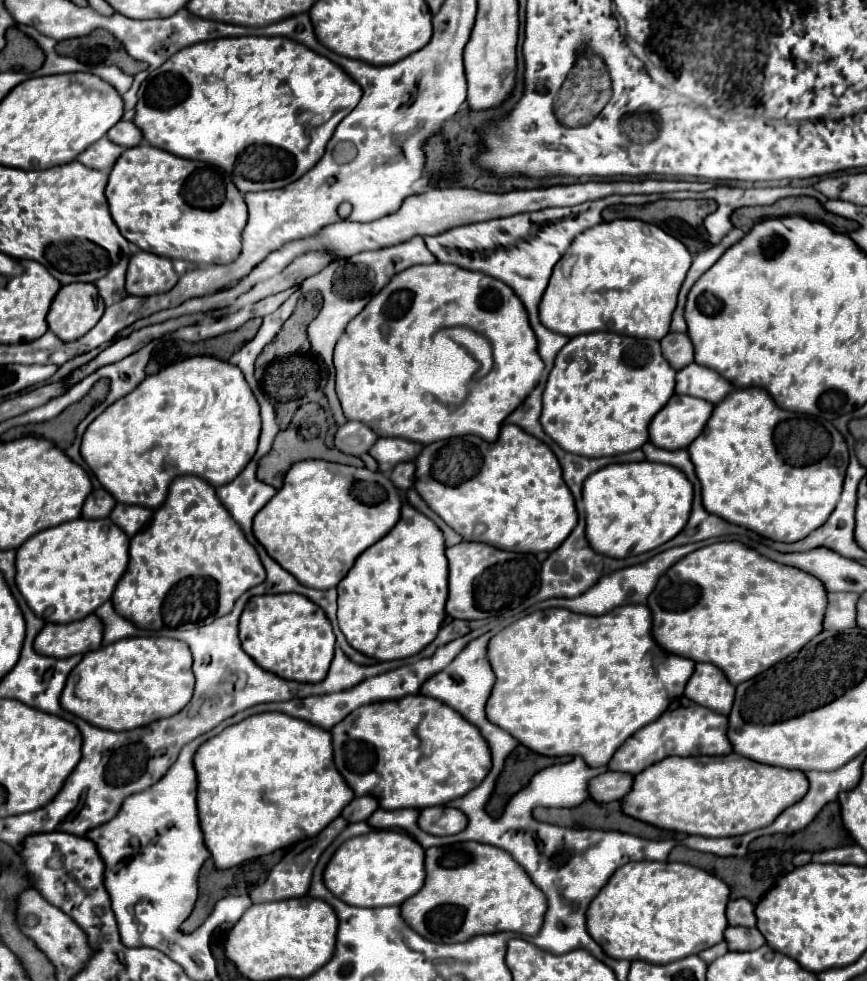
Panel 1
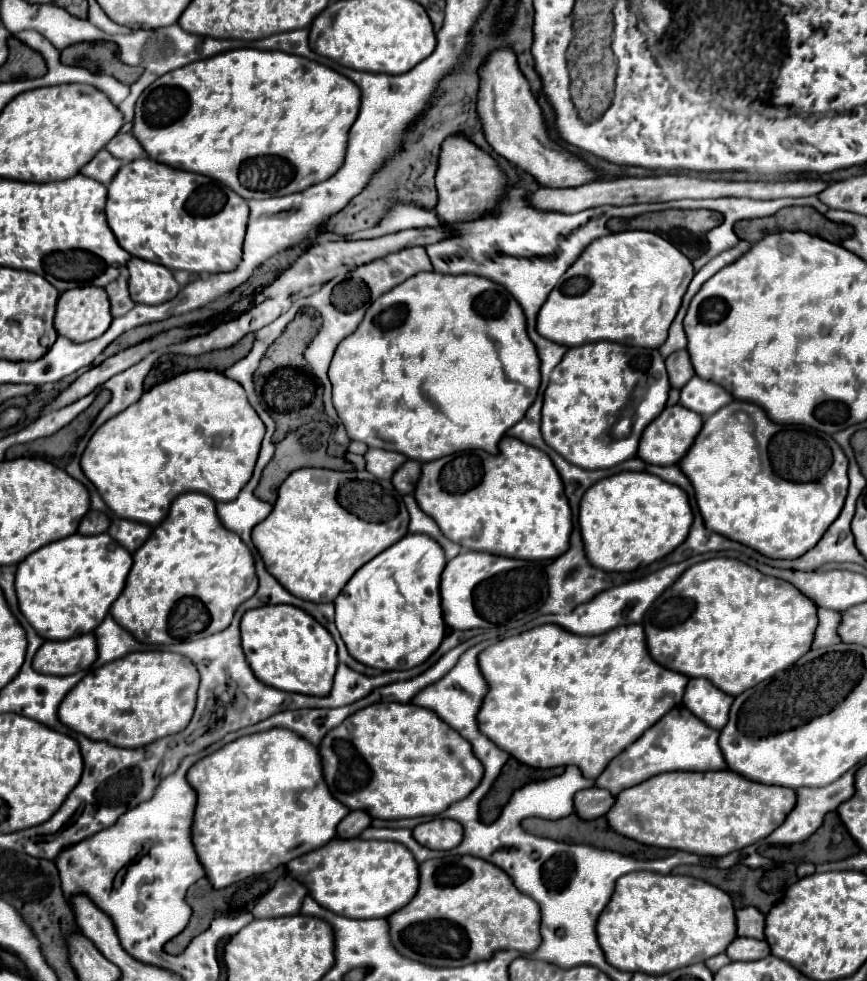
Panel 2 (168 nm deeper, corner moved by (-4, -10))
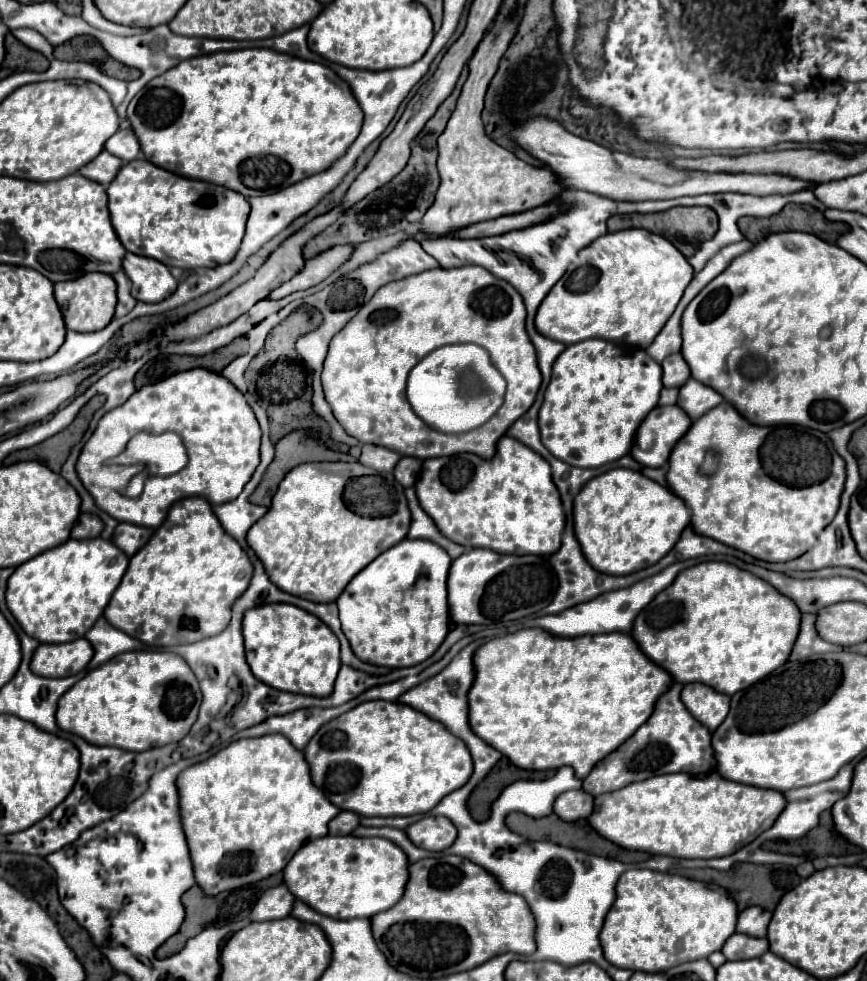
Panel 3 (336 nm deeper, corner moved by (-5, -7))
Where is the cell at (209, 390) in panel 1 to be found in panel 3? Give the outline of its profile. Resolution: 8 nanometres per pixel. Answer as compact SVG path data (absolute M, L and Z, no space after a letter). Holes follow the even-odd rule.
M190 369L190 371L176 373L160 383L138 389L126 403L108 411L98 421L94 435L82 447L82 453L76 463L76 473L78 473L78 479L84 483L86 491L90 495L94 495L96 505L104 513L108 513L116 521L156 529L166 519L168 509L180 499L198 495L198 497L208 499L208 503L214 503L214 505L232 501L234 497L240 495L244 485L250 481L250 475L254 473L258 463L260 463L260 427L258 427L258 421L256 421L254 413L250 411L250 405L246 403L244 395L226 377L222 377L218 373L212 373L208 369ZM140 431L150 431L150 433L174 431L174 433L178 433L186 443L190 461L188 461L188 467L184 467L176 475L148 478L145 482L144 493L136 499L130 499L130 497L120 495L118 489L130 481L130 477L134 475L134 471L138 471L138 467L110 467L110 465L106 465L106 461L116 457L118 453L122 453L126 443Z

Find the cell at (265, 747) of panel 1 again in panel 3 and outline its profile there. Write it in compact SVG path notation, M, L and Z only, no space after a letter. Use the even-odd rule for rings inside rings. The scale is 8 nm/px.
M282 735L234 741L210 759L184 769L176 787L194 877L210 897L282 871L304 841L324 837L328 821L340 813L310 783L302 751L294 751Z

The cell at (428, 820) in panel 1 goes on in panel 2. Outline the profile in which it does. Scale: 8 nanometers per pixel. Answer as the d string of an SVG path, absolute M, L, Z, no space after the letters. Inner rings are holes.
M435 818L419 824L413 830L413 836L431 850L453 850L463 840L463 826L457 820Z

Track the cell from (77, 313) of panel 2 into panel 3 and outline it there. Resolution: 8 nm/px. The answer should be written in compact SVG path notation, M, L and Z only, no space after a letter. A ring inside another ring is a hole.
M86 273L72 281L54 283L54 297L60 305L60 311L64 315L68 329L80 331L80 333L98 331L98 329L104 329L114 317L116 281L112 279L112 275L106 275L106 273Z

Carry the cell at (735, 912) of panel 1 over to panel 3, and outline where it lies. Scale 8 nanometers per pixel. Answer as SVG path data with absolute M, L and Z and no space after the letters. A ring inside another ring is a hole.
M746 907L738 915L736 931L752 935L752 937L766 937L766 927L768 927L770 919L772 919L770 911L762 909L762 907Z

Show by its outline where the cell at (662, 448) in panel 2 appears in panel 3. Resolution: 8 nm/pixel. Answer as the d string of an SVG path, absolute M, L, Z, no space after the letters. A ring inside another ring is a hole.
M658 405L642 421L630 455L646 467L664 467L674 443L690 427L690 419L678 407Z

